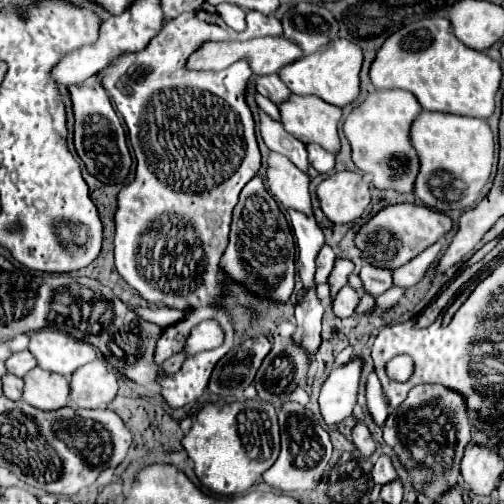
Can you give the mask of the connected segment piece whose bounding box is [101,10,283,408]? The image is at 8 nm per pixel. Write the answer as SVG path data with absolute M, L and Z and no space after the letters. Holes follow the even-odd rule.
M205 10L183 12L175 20L167 20L159 36L141 52L123 52L101 70L101 84L129 128L129 140L137 158L135 182L125 186L117 196L116 270L147 302L161 302L167 308L185 312L183 320L163 330L155 346L161 396L171 408L197 400L207 388L217 360L237 342L233 322L217 302L225 294L219 260L227 246L231 212L239 192L261 168L255 120L245 100L251 68L245 62L221 72L195 72L183 66L187 56L203 42L283 36L283 26L275 16L251 10L246 23L245 32L235 32L219 14ZM138 270L149 270L149 280ZM207 318L215 318L223 326L225 342L215 350L185 360L179 372L167 374L161 364L181 352L191 328Z

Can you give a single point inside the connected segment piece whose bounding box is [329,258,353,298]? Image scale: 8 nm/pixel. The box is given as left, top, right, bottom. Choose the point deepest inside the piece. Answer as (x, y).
(338, 279)

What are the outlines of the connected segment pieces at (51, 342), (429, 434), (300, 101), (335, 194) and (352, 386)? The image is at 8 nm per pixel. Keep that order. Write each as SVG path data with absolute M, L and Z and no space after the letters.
M53 328L33 332L29 334L29 338L31 338L29 352L35 354L39 368L57 372L65 378L71 378L71 374L79 366L93 362L101 356L97 348L93 348L91 344L75 340L69 334L63 334Z
M419 384L407 394L403 404L389 412L383 424L383 438L395 450L415 486L423 486L427 492L443 492L457 482L459 462L471 440L467 402L459 392L443 384Z
M291 94L291 98L283 102L279 110L283 128L297 140L301 140L303 144L315 142L327 152L339 154L339 122L343 116L341 108L331 106L321 98Z
M339 172L339 174L329 176L327 180L323 180L319 184L317 196L319 196L319 202L321 202L321 210L335 224L349 224L349 222L357 220L371 202L369 184L363 180L363 174L359 174L359 172L357 174L355 172Z
M353 356L347 364L333 368L329 378L325 380L319 394L319 406L329 426L339 424L353 414L361 372L363 360L361 356Z

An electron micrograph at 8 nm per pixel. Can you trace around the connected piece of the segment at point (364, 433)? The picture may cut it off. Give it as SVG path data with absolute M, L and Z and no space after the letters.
M357 422L355 424L355 428L353 428L353 442L355 442L355 446L361 450L361 454L365 458L369 458L373 454L373 450L375 450L375 442L373 442L371 432L369 432L365 422Z

